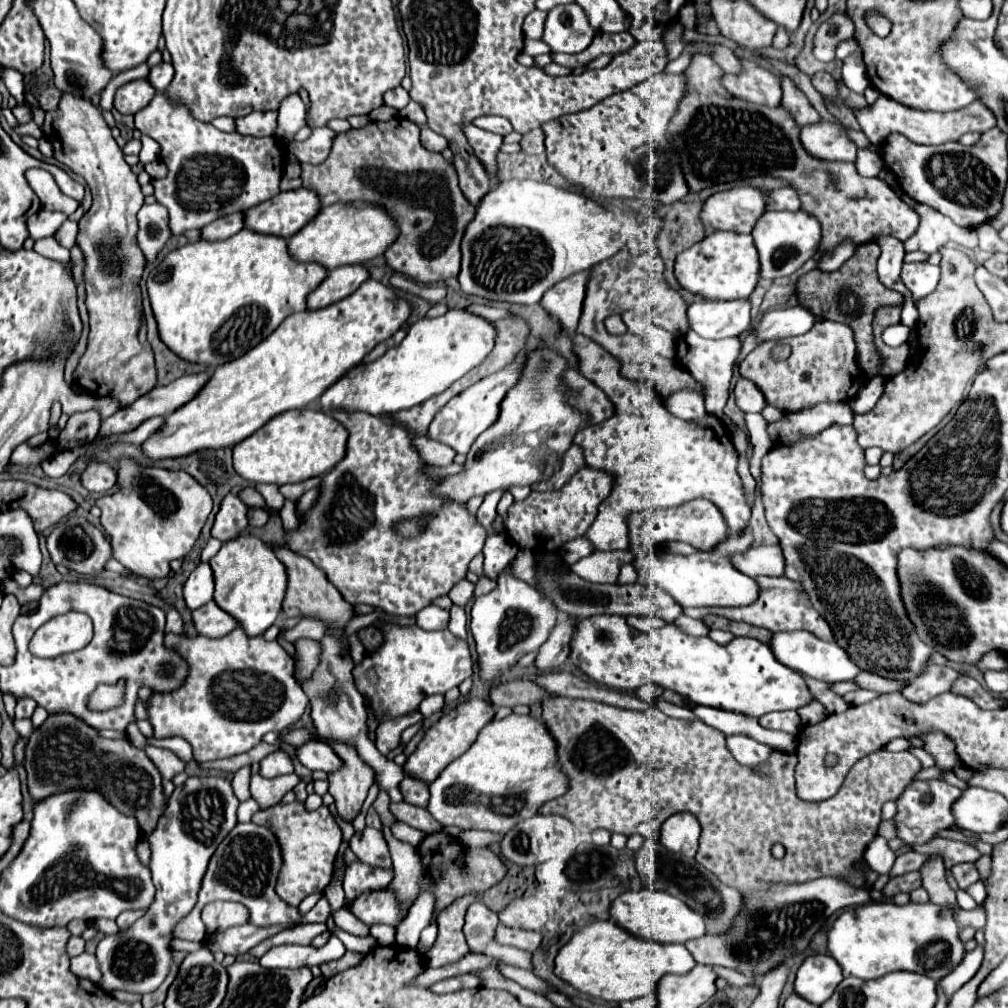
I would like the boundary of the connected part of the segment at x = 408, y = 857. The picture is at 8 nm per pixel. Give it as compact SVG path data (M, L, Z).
M397 840L397 842L389 844L393 868L395 868L395 876L389 886L395 892L395 898L399 900L399 904L403 908L409 908L421 890L419 880L423 876L423 862L421 862L421 854L415 846L401 842L401 840Z

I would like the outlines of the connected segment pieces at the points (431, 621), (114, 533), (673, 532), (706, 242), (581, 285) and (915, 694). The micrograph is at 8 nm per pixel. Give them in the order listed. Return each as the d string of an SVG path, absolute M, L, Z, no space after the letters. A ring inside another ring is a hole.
M435 604L425 606L421 612L415 614L417 626L421 626L423 630L437 630L437 628L447 628L449 624L449 610L443 610Z
M121 460L119 492L97 498L101 508L101 526L111 538L113 558L125 568L147 576L165 578L175 558L187 556L211 512L211 496L187 472L169 472L161 468L141 468L131 460Z
M691 500L687 504L681 504L677 508L663 508L663 510L645 510L645 512L637 512L629 516L629 538L631 544L643 544L649 550L653 550L655 546L667 542L667 540L679 540L679 542L687 542L693 548L701 550L701 552L709 552L713 550L721 540L725 540L727 536L727 522L721 514L721 510L709 502L709 500Z
M711 232L701 242L681 252L675 260L677 282L705 300L747 298L759 280L759 258L751 236L735 232Z
M577 272L561 282L557 282L545 296L541 298L541 306L551 312L565 330L573 332L577 328L583 298L585 298L585 284L587 284L589 272Z
M931 664L929 670L925 670L921 676L917 676L915 680L911 680L905 688L903 688L903 696L907 700L913 702L927 702L929 698L951 690L953 682L959 678L961 674L949 666L939 666L939 664Z

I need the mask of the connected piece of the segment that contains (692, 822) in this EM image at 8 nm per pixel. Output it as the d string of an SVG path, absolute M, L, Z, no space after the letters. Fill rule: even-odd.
M689 812L673 814L661 826L661 844L671 852L693 858L699 844L699 832L701 826L693 814Z

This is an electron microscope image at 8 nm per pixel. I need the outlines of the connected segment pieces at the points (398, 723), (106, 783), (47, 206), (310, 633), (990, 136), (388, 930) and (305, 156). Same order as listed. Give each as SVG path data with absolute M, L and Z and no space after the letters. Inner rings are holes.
M411 712L407 716L401 716L397 720L389 720L385 724L379 724L377 730L375 730L375 738L377 738L377 748L383 752L383 754L389 754L393 752L399 742L401 742L401 734L407 726L415 724L423 720L423 716L419 716L419 712Z
M67 712L49 714L41 728L35 728L25 746L27 790L31 800L45 800L55 792L95 790L125 816L133 816L141 834L153 832L159 816L167 808L167 796L161 786L161 774L147 754L135 748L129 740L109 740L89 724Z
M31 168L25 172L25 178L27 178L29 186L33 188L33 192L39 196L43 210L59 210L59 212L65 212L67 216L71 216L75 212L75 208L79 206L77 200L65 196L57 188L53 176L47 170Z
M305 618L305 620L301 620L297 626L293 626L293 628L289 628L287 632L285 632L285 638L289 640L289 642L295 642L295 640L299 640L299 638L317 638L317 640L321 640L323 636L325 636L325 632L327 632L327 625L325 622L321 621L322 626L319 626L319 620L313 620L313 618Z
M999 128L987 130L975 146L963 146L959 142L945 142L939 146L921 146L921 144L913 144L911 140L907 140L901 134L891 134L883 144L881 158L883 158L885 166L895 174L895 178L905 194L909 194L911 198L915 198L921 204L935 208L937 212L949 216L957 226L975 228L975 226L983 224L985 220L993 218L1001 208L1001 196L1003 196L1005 184L1007 184L1005 144L1007 144L1007 136Z
M373 924L370 927L370 934L372 932L382 932L382 939L376 939L378 944L381 946L390 946L395 941L396 930L393 926L385 924ZM390 942L390 943L389 943Z
M315 128L313 134L303 142L289 142L289 152L297 156L299 162L321 164L331 150L331 140L335 132L329 128Z

